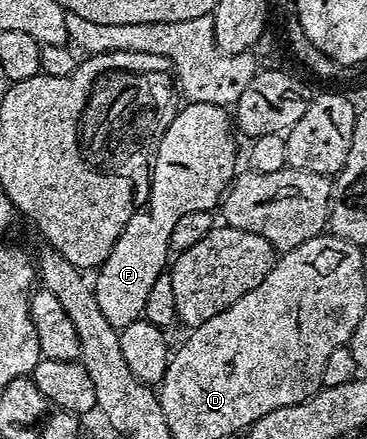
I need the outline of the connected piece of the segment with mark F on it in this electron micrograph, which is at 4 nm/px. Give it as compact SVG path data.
M205 102L184 103L169 122L165 134L157 141L153 149L151 161L151 185L147 187L145 199L136 207L129 218L125 230L121 230L121 238L113 246L109 258L93 276L93 287L97 306L101 306L101 314L109 318L114 328L122 330L129 322L141 319L145 310L145 298L153 287L153 282L164 275L169 264L169 234L177 222L177 218L194 212L211 212L222 201L231 181L237 175L235 168L235 136L233 120L226 107L207 105Z

